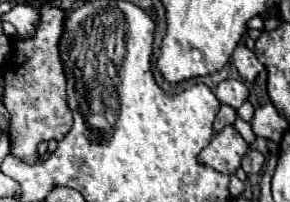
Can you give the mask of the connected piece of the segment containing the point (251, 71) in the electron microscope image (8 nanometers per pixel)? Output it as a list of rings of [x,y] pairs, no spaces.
[[[243,43],[235,49],[235,53],[233,53],[233,63],[235,63],[239,75],[241,75],[243,79],[247,79],[247,81],[255,81],[255,77],[265,69],[265,67],[259,63],[257,55],[255,55],[251,49],[247,49]]]

